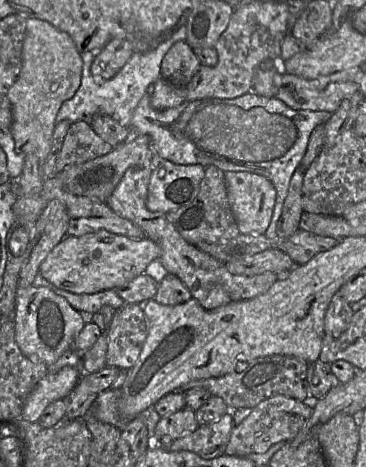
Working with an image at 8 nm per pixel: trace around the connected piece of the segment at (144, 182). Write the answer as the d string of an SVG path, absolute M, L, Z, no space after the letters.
M130 167L124 173L122 179L106 200L106 204L121 217L130 220L139 226L145 237L154 241L161 248L160 261L167 273L173 274L184 283L202 308L205 310L213 310L231 302L249 300L267 292L271 286L280 278L273 272L265 272L254 276L234 275L230 273L226 265L207 253L202 252L196 246L188 243L177 231L174 225L167 219L165 213L153 212L147 208L147 192L150 182L152 168L150 167Z

